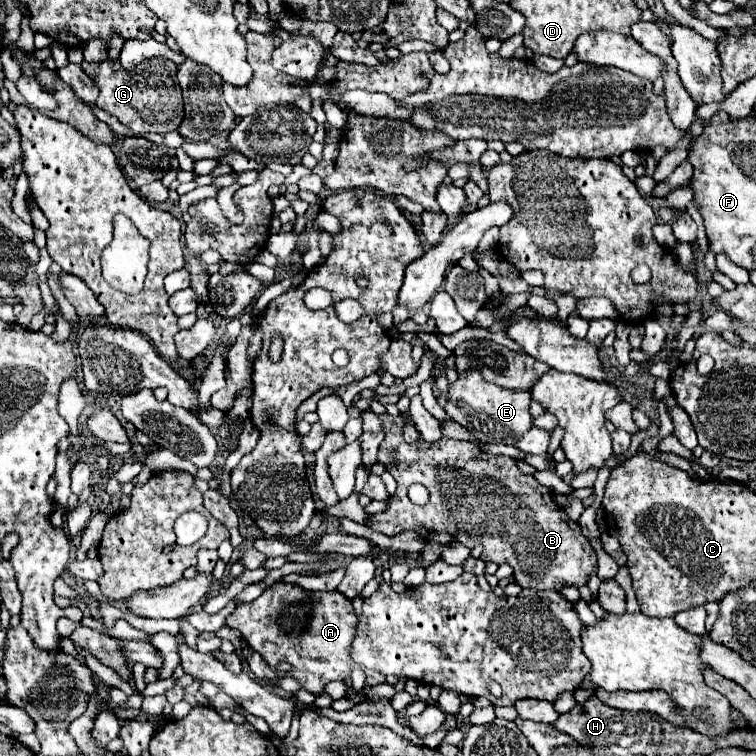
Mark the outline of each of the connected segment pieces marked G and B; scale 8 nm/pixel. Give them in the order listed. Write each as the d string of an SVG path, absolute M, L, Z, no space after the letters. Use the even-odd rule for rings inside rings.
M156 57L130 69L120 67L120 61L102 61L98 65L82 61L82 67L100 89L96 105L118 117L120 123L130 127L134 133L168 133L176 131L178 123L182 123L184 103L180 85L176 81L176 63L168 59L164 63L164 59Z
M382 415L386 423L386 437L378 451L378 461L388 467L392 477L398 483L396 495L388 499L388 509L370 517L370 527L384 535L398 535L402 531L414 529L420 531L426 541L436 541L448 545L458 541L468 549L478 549L482 561L508 563L514 569L514 579L522 589L562 589L562 587L582 587L588 583L588 577L596 573L596 553L590 547L588 539L582 535L580 525L574 523L566 511L556 505L554 493L548 487L542 487L532 475L526 475L518 469L516 461L510 457L492 457L482 453L476 445L466 441L438 441L428 445L424 439L408 445L402 439L402 419ZM412 483L422 483L430 491L430 503L424 507L414 505L406 491Z

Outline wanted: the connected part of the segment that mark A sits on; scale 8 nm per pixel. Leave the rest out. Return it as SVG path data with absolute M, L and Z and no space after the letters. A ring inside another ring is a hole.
M276 583L252 603L238 605L228 615L226 625L238 629L244 635L246 643L254 651L258 651L272 669L276 669L278 663L288 663L292 667L292 671L288 673L290 677L298 679L306 691L322 693L326 683L336 679L344 681L346 677L350 677L350 671L354 667L350 649L358 619L350 599L346 599L340 591L316 591L312 593L312 617L308 623L308 631L284 633L278 625L280 613L290 607L290 601L298 601L304 597L306 591L302 587L292 583Z

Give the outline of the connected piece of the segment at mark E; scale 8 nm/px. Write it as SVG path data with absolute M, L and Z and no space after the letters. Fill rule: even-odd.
M470 369L458 375L458 381L448 385L448 403L444 411L450 419L466 427L476 439L484 443L514 443L522 433L532 427L530 409L530 393L528 391L514 391L498 387L482 377L480 371Z

